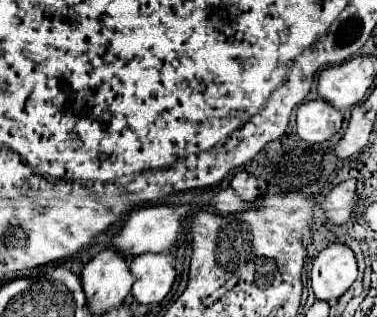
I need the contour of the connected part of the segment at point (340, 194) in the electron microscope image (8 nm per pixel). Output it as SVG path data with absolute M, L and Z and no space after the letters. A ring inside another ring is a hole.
M346 180L338 184L322 202L326 218L332 224L344 224L350 220L356 198L356 180Z

